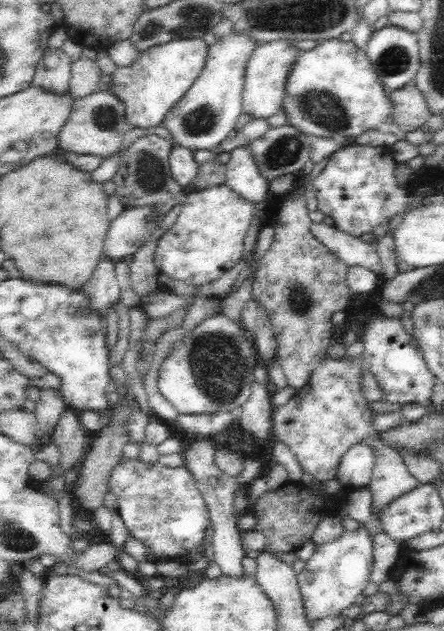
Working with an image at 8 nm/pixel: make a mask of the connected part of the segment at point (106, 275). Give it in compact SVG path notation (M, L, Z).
M102 255L90 279L83 285L83 291L89 295L90 305L101 315L106 315L112 303L116 303L120 295L120 288L115 276L116 261L107 255Z

